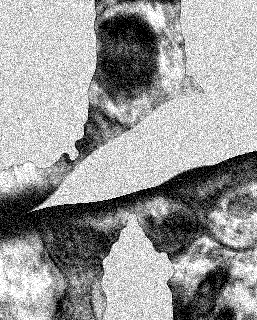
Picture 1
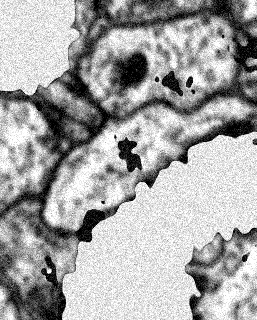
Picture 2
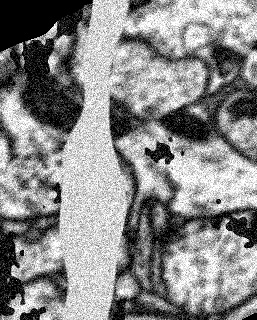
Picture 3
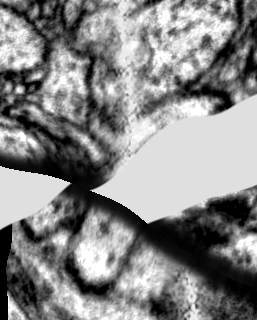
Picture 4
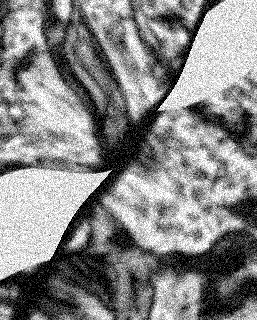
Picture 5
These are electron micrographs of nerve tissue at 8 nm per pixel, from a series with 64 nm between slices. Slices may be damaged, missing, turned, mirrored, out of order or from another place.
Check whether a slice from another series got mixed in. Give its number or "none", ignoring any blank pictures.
5

